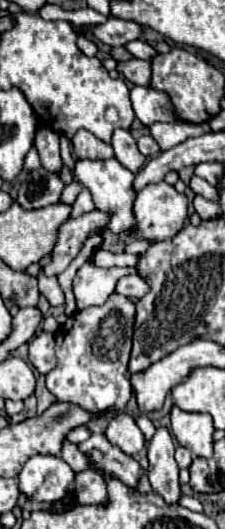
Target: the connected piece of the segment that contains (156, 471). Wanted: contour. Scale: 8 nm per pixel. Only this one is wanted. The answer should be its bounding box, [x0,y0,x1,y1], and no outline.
[147,428,181,504]

